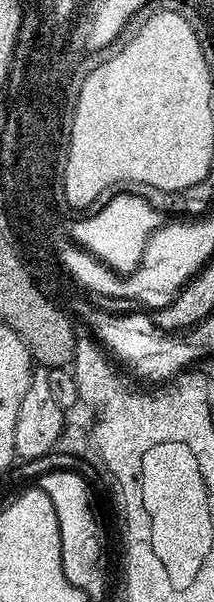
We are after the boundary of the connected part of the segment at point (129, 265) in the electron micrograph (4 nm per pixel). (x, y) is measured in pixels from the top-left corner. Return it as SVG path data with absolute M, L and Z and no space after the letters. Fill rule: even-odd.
M116 194L106 203L111 206L111 213L107 217L98 217L96 212L82 217L74 234L82 248L95 255L110 269L126 275L138 267L145 243L159 226L159 214L149 203L129 194Z

